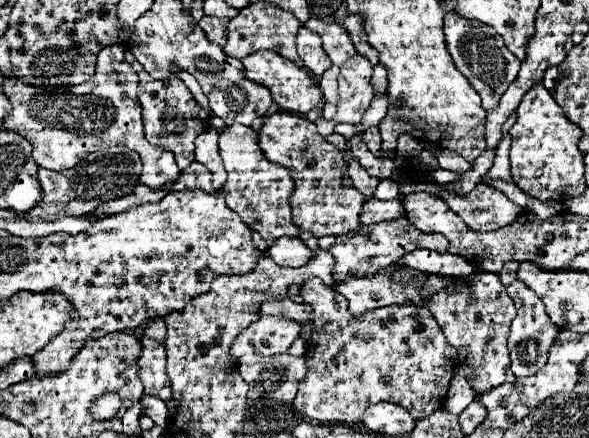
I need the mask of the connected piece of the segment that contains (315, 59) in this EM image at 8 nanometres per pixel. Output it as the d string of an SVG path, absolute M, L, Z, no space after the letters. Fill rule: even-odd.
M300 27L298 37L296 37L296 45L298 45L298 55L304 61L304 65L314 73L314 75L322 75L326 69L332 67L330 57L326 57L322 45L320 45L320 37L318 33Z

